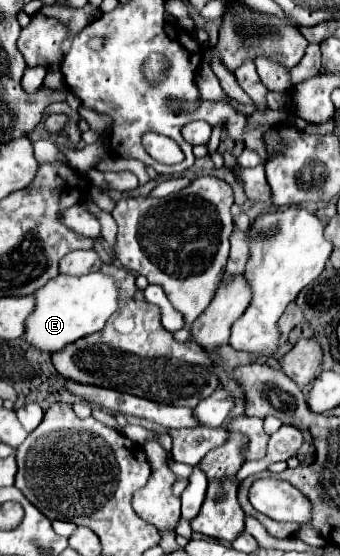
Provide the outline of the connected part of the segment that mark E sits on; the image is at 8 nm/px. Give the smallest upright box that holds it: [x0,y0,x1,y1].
[25,271,119,351]

